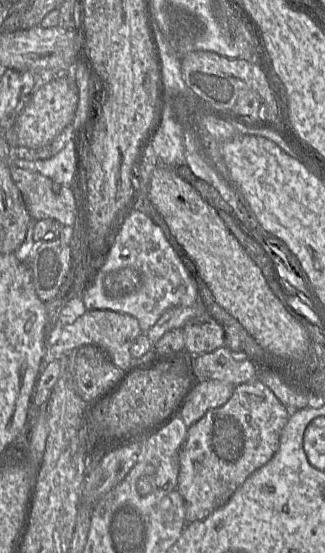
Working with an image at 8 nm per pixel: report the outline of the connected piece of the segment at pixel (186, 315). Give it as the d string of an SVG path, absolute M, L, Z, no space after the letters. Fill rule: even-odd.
M199 295L199 300L197 304L186 307L174 307L167 310L151 327L146 335L150 339L152 344L155 344L165 333L172 329L183 328L184 325L195 316L207 313L204 310L204 306L201 302L201 297Z

